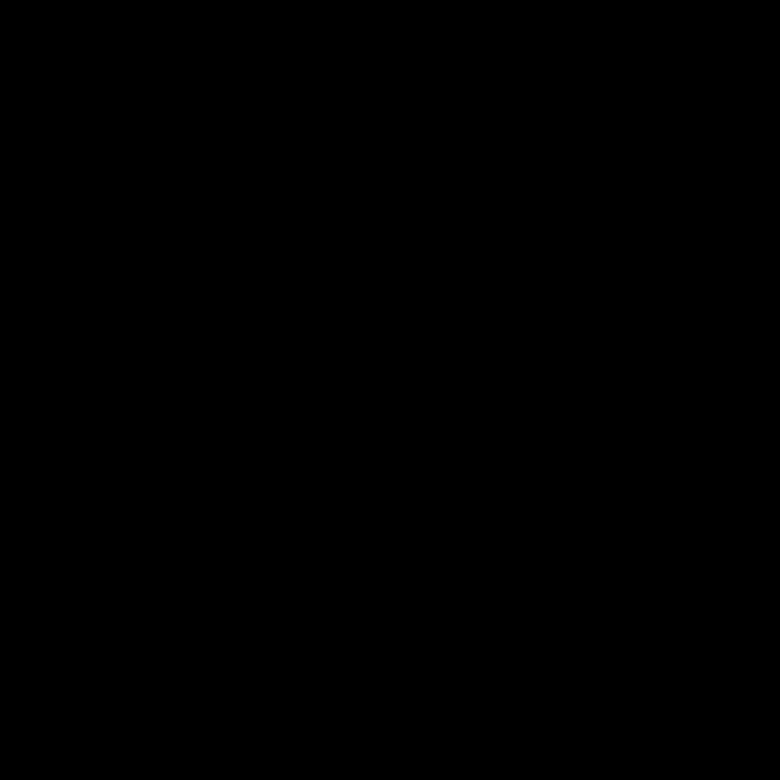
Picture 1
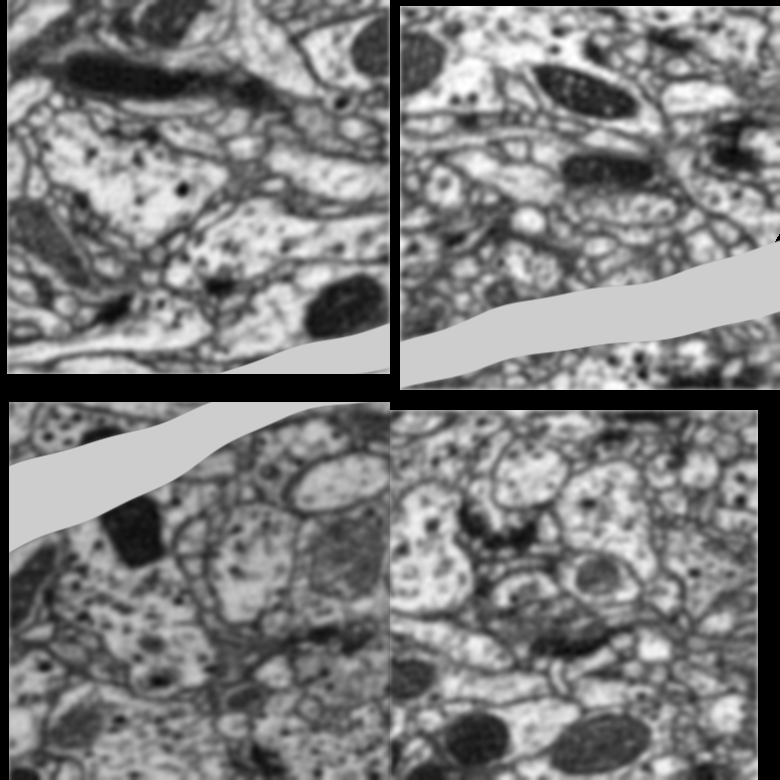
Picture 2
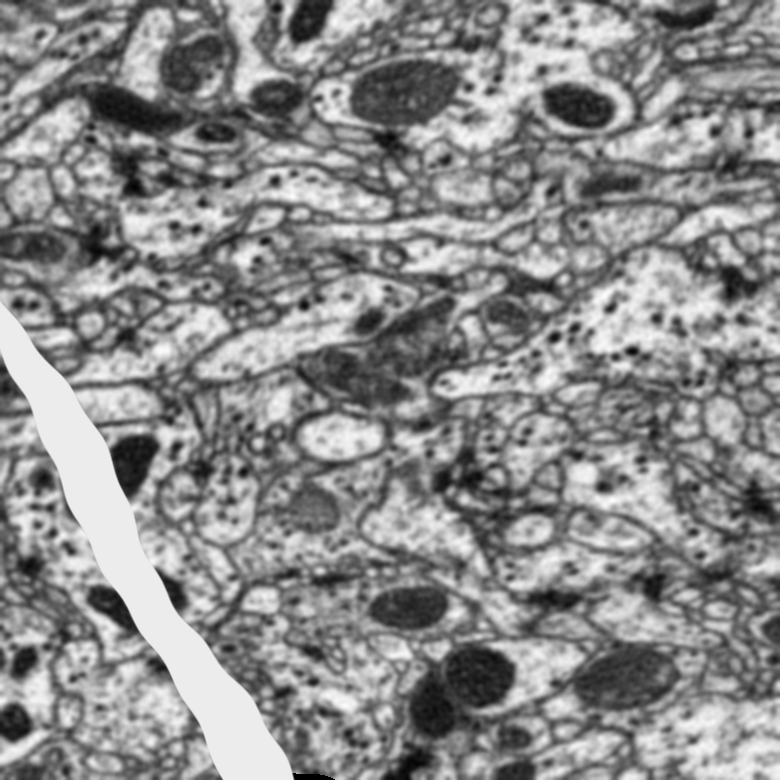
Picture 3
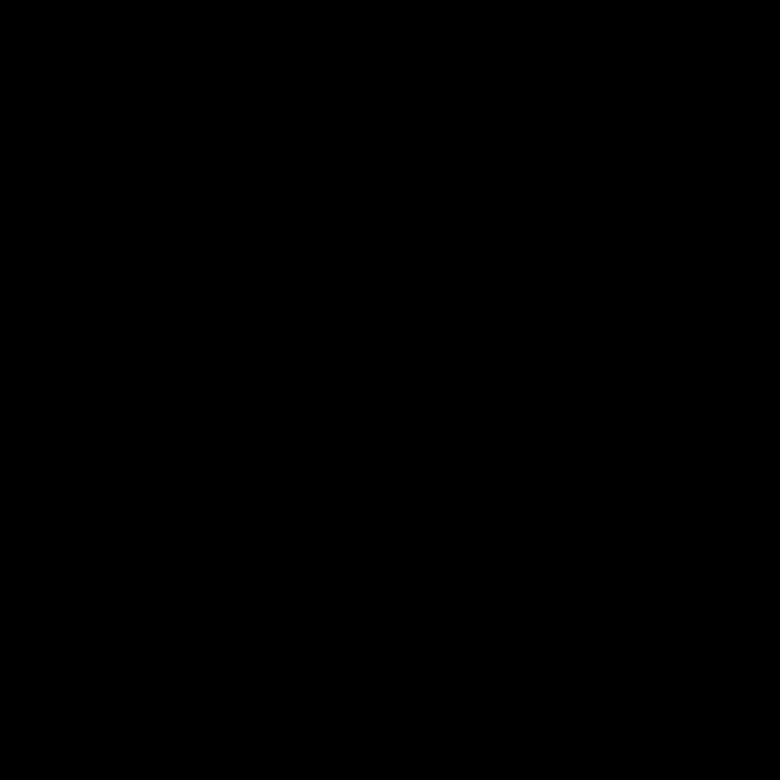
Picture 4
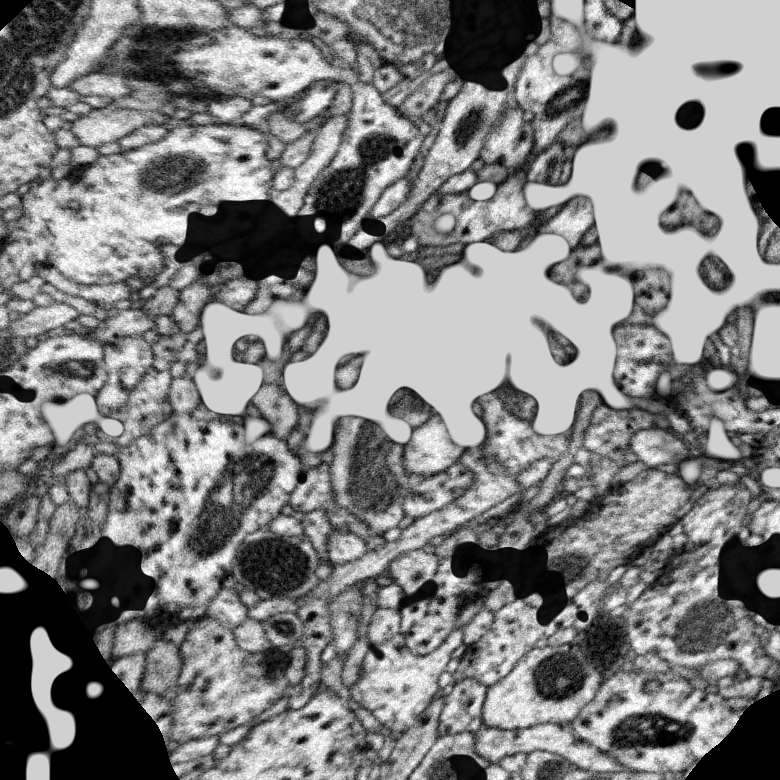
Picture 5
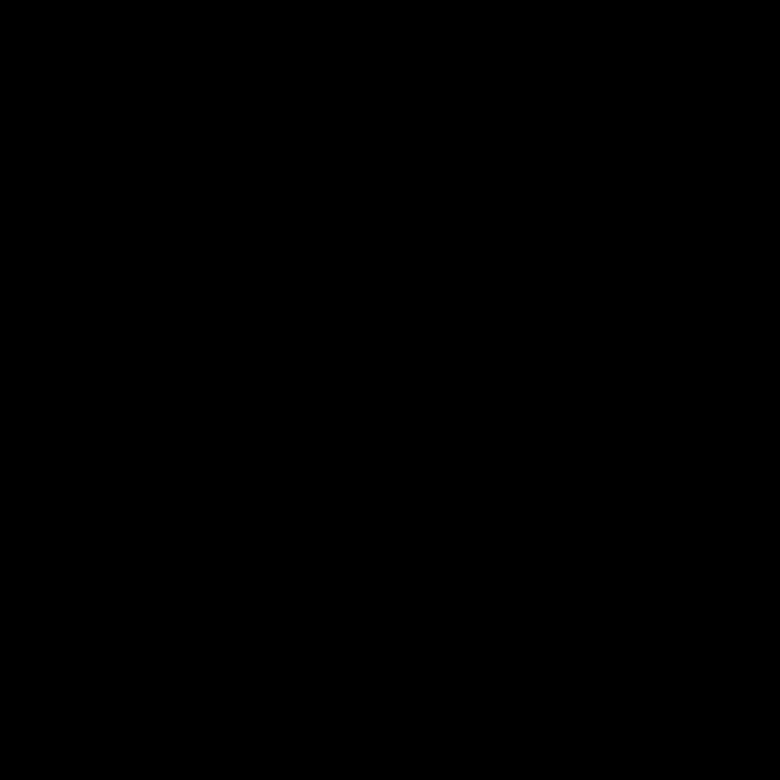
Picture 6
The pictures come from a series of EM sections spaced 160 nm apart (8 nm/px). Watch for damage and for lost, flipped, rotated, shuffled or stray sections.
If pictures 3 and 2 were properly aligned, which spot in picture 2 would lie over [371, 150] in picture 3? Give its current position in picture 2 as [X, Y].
[364, 109]

